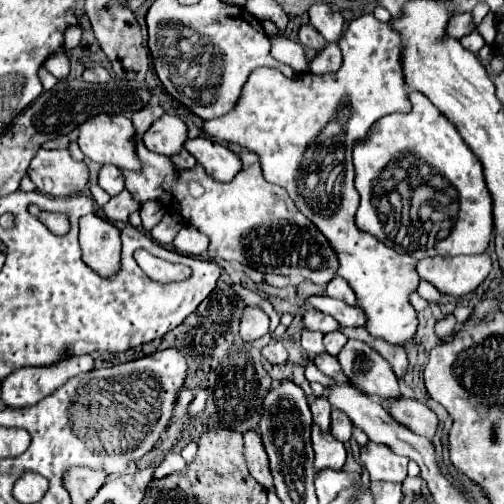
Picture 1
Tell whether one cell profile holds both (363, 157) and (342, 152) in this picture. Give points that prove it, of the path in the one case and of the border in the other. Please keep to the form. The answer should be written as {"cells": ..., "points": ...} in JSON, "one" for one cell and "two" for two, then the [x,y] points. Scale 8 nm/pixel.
{"cells":"two","points":[[395,113],[388,114],[374,122],[367,136],[362,142],[357,143],[353,149],[355,187],[359,194],[359,208],[357,212]]}

